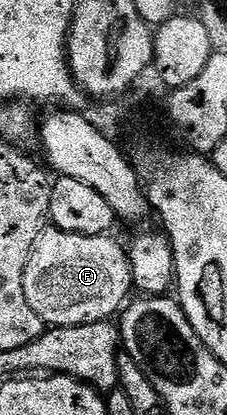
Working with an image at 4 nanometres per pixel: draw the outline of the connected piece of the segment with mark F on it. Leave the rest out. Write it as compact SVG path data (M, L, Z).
M54 226L46 230L33 242L33 250L29 254L29 262L25 266L23 285L25 298L29 306L40 318L44 325L51 328L68 328L82 324L101 323L110 321L128 303L133 292L131 283L131 263L127 257L127 248L114 240L114 235L86 236L73 234Z

